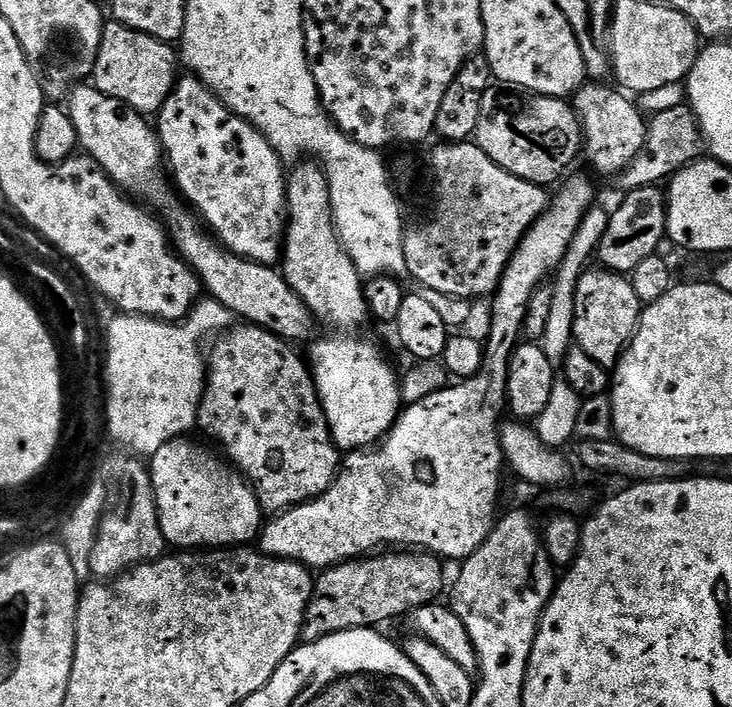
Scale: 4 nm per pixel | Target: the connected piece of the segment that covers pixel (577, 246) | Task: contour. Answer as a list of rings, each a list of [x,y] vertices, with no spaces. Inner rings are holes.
[[[593,206],[582,218],[582,226],[578,226],[578,234],[574,234],[574,242],[570,242],[570,250],[566,250],[566,258],[562,258],[560,267],[554,273],[554,279],[551,281],[551,287],[554,294],[554,300],[550,305],[550,314],[547,315],[546,330],[538,341],[540,348],[550,358],[550,362],[557,366],[563,365],[569,348],[573,347],[574,341],[572,331],[574,330],[574,302],[576,301],[576,291],[580,276],[586,270],[588,259],[597,255],[602,234],[606,234],[608,225],[609,209],[606,207]]]

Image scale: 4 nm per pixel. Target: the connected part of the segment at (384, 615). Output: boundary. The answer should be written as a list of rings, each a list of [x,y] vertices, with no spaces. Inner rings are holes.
[[[388,550],[383,554],[373,555],[371,558],[345,560],[343,564],[337,564],[335,568],[323,569],[314,580],[312,600],[308,603],[308,609],[304,615],[303,639],[311,642],[351,628],[384,626],[380,624],[394,619],[395,616],[407,617],[416,608],[433,603],[439,597],[436,595],[444,588],[443,566],[445,567],[437,557],[423,550]]]

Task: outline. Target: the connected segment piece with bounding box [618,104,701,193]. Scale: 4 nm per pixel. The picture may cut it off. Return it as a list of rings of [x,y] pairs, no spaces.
[[[681,105],[681,108],[662,109],[653,120],[651,117],[646,142],[642,150],[638,150],[634,162],[630,162],[630,166],[626,166],[624,171],[619,173],[619,191],[621,193],[633,192],[642,186],[660,186],[671,181],[676,173],[701,155],[701,145],[698,142],[697,145],[694,138],[696,139],[695,116],[688,105]]]

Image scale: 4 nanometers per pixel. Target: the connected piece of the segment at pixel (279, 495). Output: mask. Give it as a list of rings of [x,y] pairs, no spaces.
[[[247,322],[239,326],[233,326],[223,333],[215,341],[216,345],[211,345],[210,355],[207,357],[208,383],[204,386],[204,397],[200,403],[200,419],[198,421],[199,431],[204,431],[206,435],[213,436],[218,443],[224,447],[223,455],[238,469],[241,476],[252,485],[256,492],[256,497],[260,503],[261,509],[268,514],[279,514],[287,512],[289,508],[296,507],[297,504],[305,504],[307,500],[313,500],[316,496],[321,496],[334,481],[336,474],[340,471],[342,463],[341,453],[332,441],[332,430],[328,427],[328,420],[324,417],[324,411],[320,405],[320,398],[316,394],[316,381],[312,379],[311,371],[300,356],[295,352],[293,345],[287,340],[282,340],[272,332],[267,332],[264,328],[258,328],[255,324]]]

